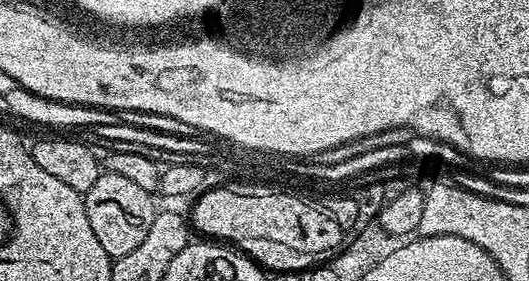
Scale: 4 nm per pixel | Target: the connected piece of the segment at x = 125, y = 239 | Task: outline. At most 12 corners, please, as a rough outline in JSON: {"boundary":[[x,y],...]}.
{"boundary":[[101,173],[84,194],[88,223],[112,259],[136,251],[155,198]]}

